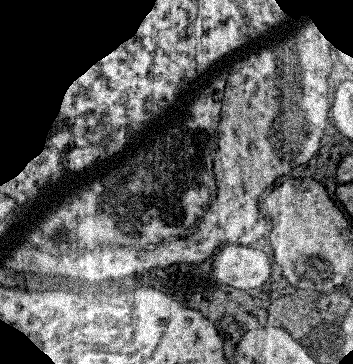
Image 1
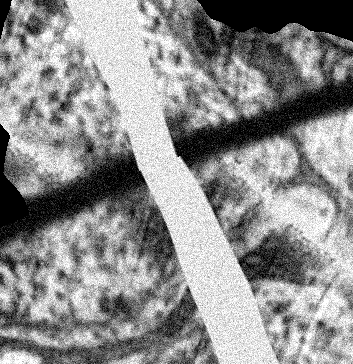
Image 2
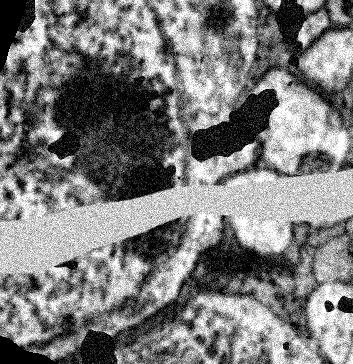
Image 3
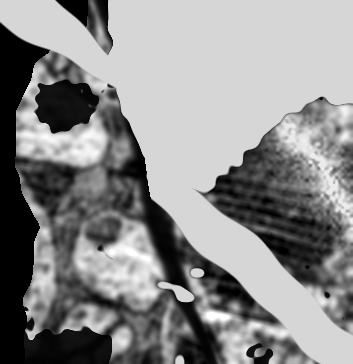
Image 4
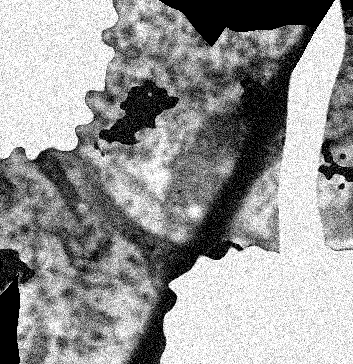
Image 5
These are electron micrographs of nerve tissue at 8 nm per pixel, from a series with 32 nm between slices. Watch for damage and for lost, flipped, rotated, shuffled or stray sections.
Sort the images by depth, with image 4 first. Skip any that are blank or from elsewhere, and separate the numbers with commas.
4, 3, 5, 1, 2

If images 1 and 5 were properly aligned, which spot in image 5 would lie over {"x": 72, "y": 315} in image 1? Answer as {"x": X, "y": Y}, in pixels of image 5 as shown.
{"x": 52, "y": 213}

